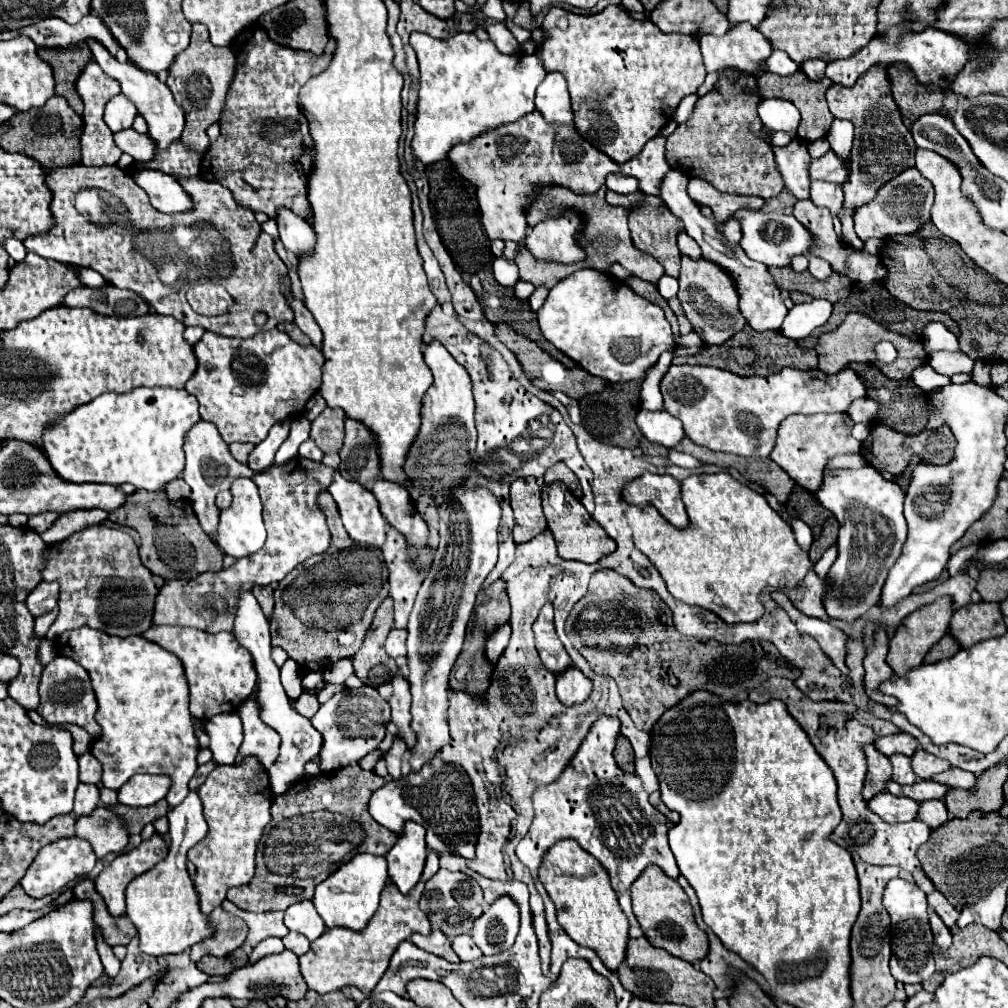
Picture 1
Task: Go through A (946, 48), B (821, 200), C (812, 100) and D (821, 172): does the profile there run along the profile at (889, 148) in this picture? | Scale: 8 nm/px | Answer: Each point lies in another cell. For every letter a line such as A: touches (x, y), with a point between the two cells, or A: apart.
A: touches (860, 76)
B: touches (843, 196)
C: touches (827, 103)
D: touches (847, 174)

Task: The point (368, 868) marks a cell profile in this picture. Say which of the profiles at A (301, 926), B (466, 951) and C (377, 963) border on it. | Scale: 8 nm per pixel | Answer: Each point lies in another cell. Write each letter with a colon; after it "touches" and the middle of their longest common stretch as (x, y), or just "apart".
A: touches (319, 914)
B: apart
C: touches (370, 918)

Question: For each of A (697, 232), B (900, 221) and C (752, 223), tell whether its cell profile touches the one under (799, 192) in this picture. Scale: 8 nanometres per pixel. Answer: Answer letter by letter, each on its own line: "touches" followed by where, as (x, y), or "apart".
A: apart
B: apart
C: apart

